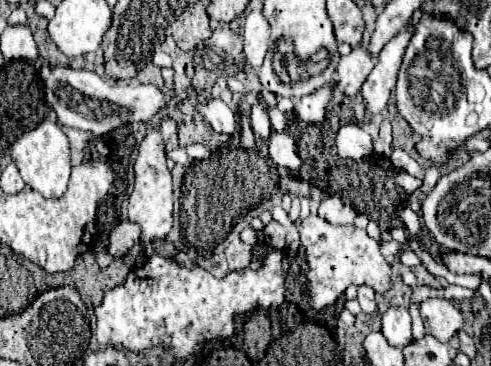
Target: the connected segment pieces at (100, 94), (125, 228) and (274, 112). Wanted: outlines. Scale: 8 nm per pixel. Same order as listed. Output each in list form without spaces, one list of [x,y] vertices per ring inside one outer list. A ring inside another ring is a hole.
[[[39,66],[39,76],[45,84],[45,100],[57,112],[57,122],[93,134],[107,134],[121,124],[147,122],[165,104],[165,94],[157,86],[125,84],[119,80],[109,82],[109,78],[101,78],[89,70]]]
[[[121,222],[109,234],[109,248],[107,248],[107,252],[113,254],[115,258],[121,258],[125,252],[131,250],[131,246],[135,242],[139,242],[139,236],[141,236],[141,230],[137,228],[137,224]]]
[[[271,107],[268,110],[271,126],[276,132],[283,132],[287,126],[293,120],[293,116],[290,113],[283,113],[277,107]]]

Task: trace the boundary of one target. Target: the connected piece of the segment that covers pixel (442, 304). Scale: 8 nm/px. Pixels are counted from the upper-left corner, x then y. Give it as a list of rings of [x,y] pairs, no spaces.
[[[427,298],[419,306],[427,334],[449,342],[463,328],[463,314],[445,298]]]

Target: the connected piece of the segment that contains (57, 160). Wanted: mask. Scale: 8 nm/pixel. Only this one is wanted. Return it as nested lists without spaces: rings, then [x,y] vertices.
[[[43,120],[33,130],[27,130],[11,144],[11,156],[17,164],[21,178],[25,184],[29,184],[33,190],[41,192],[45,198],[59,198],[67,190],[69,174],[71,174],[71,162],[69,162],[69,140],[61,126],[53,120]]]

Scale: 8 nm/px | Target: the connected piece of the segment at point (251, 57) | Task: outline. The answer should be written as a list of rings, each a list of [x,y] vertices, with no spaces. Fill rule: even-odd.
[[[251,10],[245,16],[243,24],[243,38],[245,38],[245,56],[247,62],[255,68],[263,64],[263,58],[269,48],[269,22],[261,14],[261,10]]]

